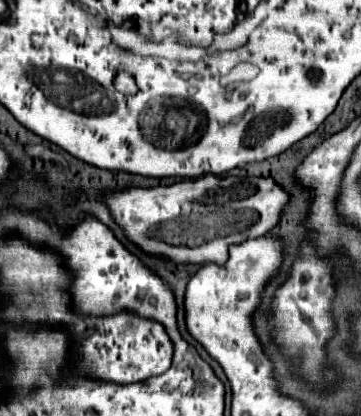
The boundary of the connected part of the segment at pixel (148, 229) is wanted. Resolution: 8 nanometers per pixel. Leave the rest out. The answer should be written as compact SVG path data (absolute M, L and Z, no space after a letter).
M201 176L195 180L175 182L171 186L157 188L139 188L139 190L123 190L123 194L111 194L107 198L109 210L115 222L125 230L125 236L135 242L139 248L151 254L167 256L175 264L223 264L227 260L227 248L231 244L245 242L247 238L265 236L273 230L285 206L289 204L291 194L283 190L273 178L239 178L239 176Z

